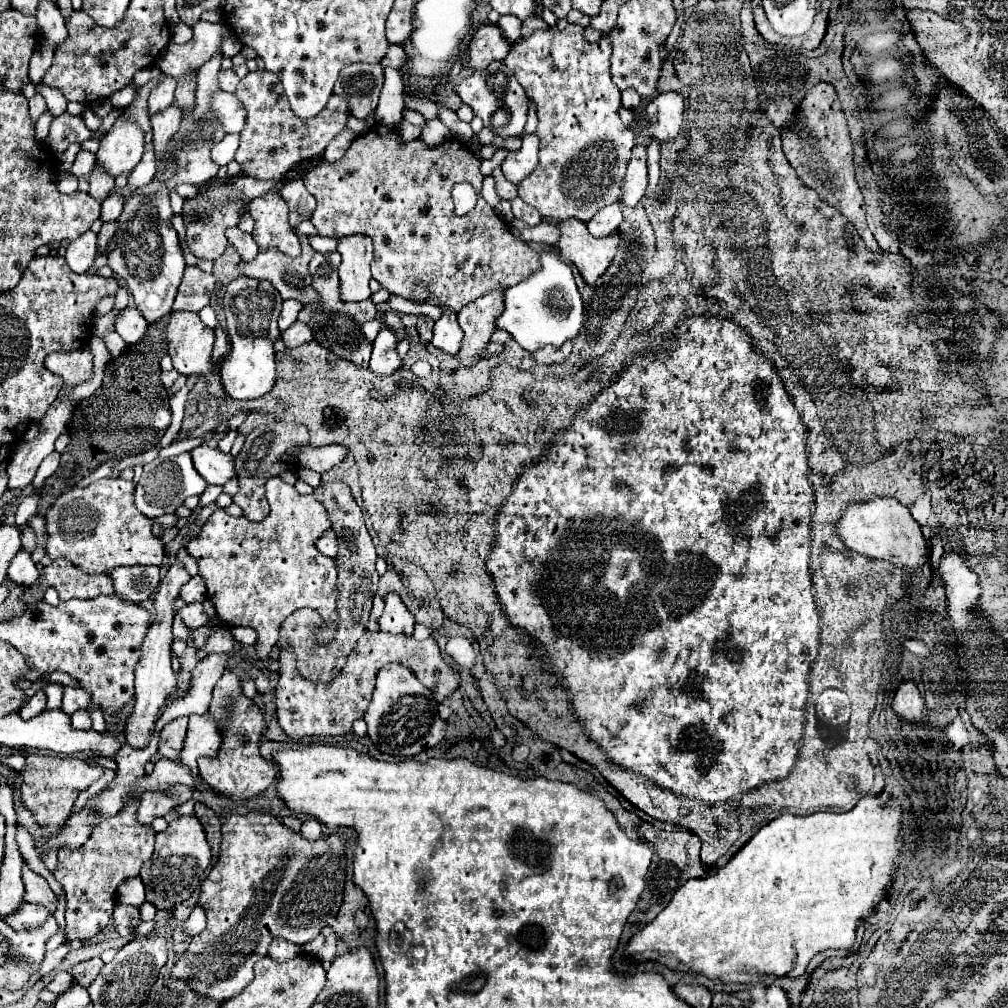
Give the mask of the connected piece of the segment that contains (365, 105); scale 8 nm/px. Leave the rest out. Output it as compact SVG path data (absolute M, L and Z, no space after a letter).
M350 64L342 68L334 94L344 96L350 104L352 116L366 118L376 110L378 96L384 84L384 70L380 64Z

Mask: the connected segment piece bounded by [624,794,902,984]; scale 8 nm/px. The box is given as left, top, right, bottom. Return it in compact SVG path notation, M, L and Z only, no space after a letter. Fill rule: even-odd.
M882 794L878 796L864 796L850 812L844 814L830 814L830 812L816 812L810 816L792 816L792 814L782 814L770 824L762 826L742 848L740 852L716 874L708 878L692 878L686 882L670 900L670 904L638 934L630 938L630 942L624 948L624 956L636 960L638 964L642 962L660 962L668 966L670 970L676 972L694 972L694 974L704 974L706 978L722 984L754 984L758 982L758 976L764 974L774 974L774 976L790 976L790 978L800 978L806 972L806 966L810 960L828 948L834 950L848 950L854 944L856 930L858 926L876 910L876 906L886 898L886 894L892 890L892 882L900 864L900 854L902 854L902 802L884 798Z

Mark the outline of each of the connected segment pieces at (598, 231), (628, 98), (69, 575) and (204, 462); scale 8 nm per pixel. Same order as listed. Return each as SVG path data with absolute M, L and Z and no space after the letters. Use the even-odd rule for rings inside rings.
M610 204L606 208L602 208L590 222L588 222L588 230L592 236L610 236L618 230L620 222L624 220L622 216L622 210L620 210L620 204Z
M626 90L622 92L622 106L628 110L638 110L642 106L642 98L634 94L634 90Z
M56 558L52 560L50 566L44 568L44 574L40 576L42 588L34 596L30 588L24 590L22 600L28 604L32 598L42 598L44 590L48 586L54 586L60 600L70 600L70 598L96 598L100 594L114 594L112 580L108 574L86 574L78 570L70 560L66 558Z
M196 446L190 450L194 468L198 474L208 482L208 484L218 484L224 486L228 480L236 476L234 470L234 456L232 454L222 454L220 450L212 446Z

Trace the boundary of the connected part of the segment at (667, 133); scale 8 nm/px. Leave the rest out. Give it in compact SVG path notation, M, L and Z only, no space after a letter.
M664 92L658 94L650 104L646 104L640 114L638 128L646 128L650 138L658 138L662 142L672 142L680 136L684 126L684 96L680 92Z

